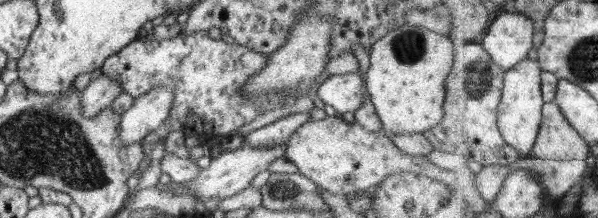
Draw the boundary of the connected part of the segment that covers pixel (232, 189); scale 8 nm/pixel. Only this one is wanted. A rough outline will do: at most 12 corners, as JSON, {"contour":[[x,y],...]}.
{"contour":[[286,144],[225,149],[178,194],[226,199],[251,187]]}

